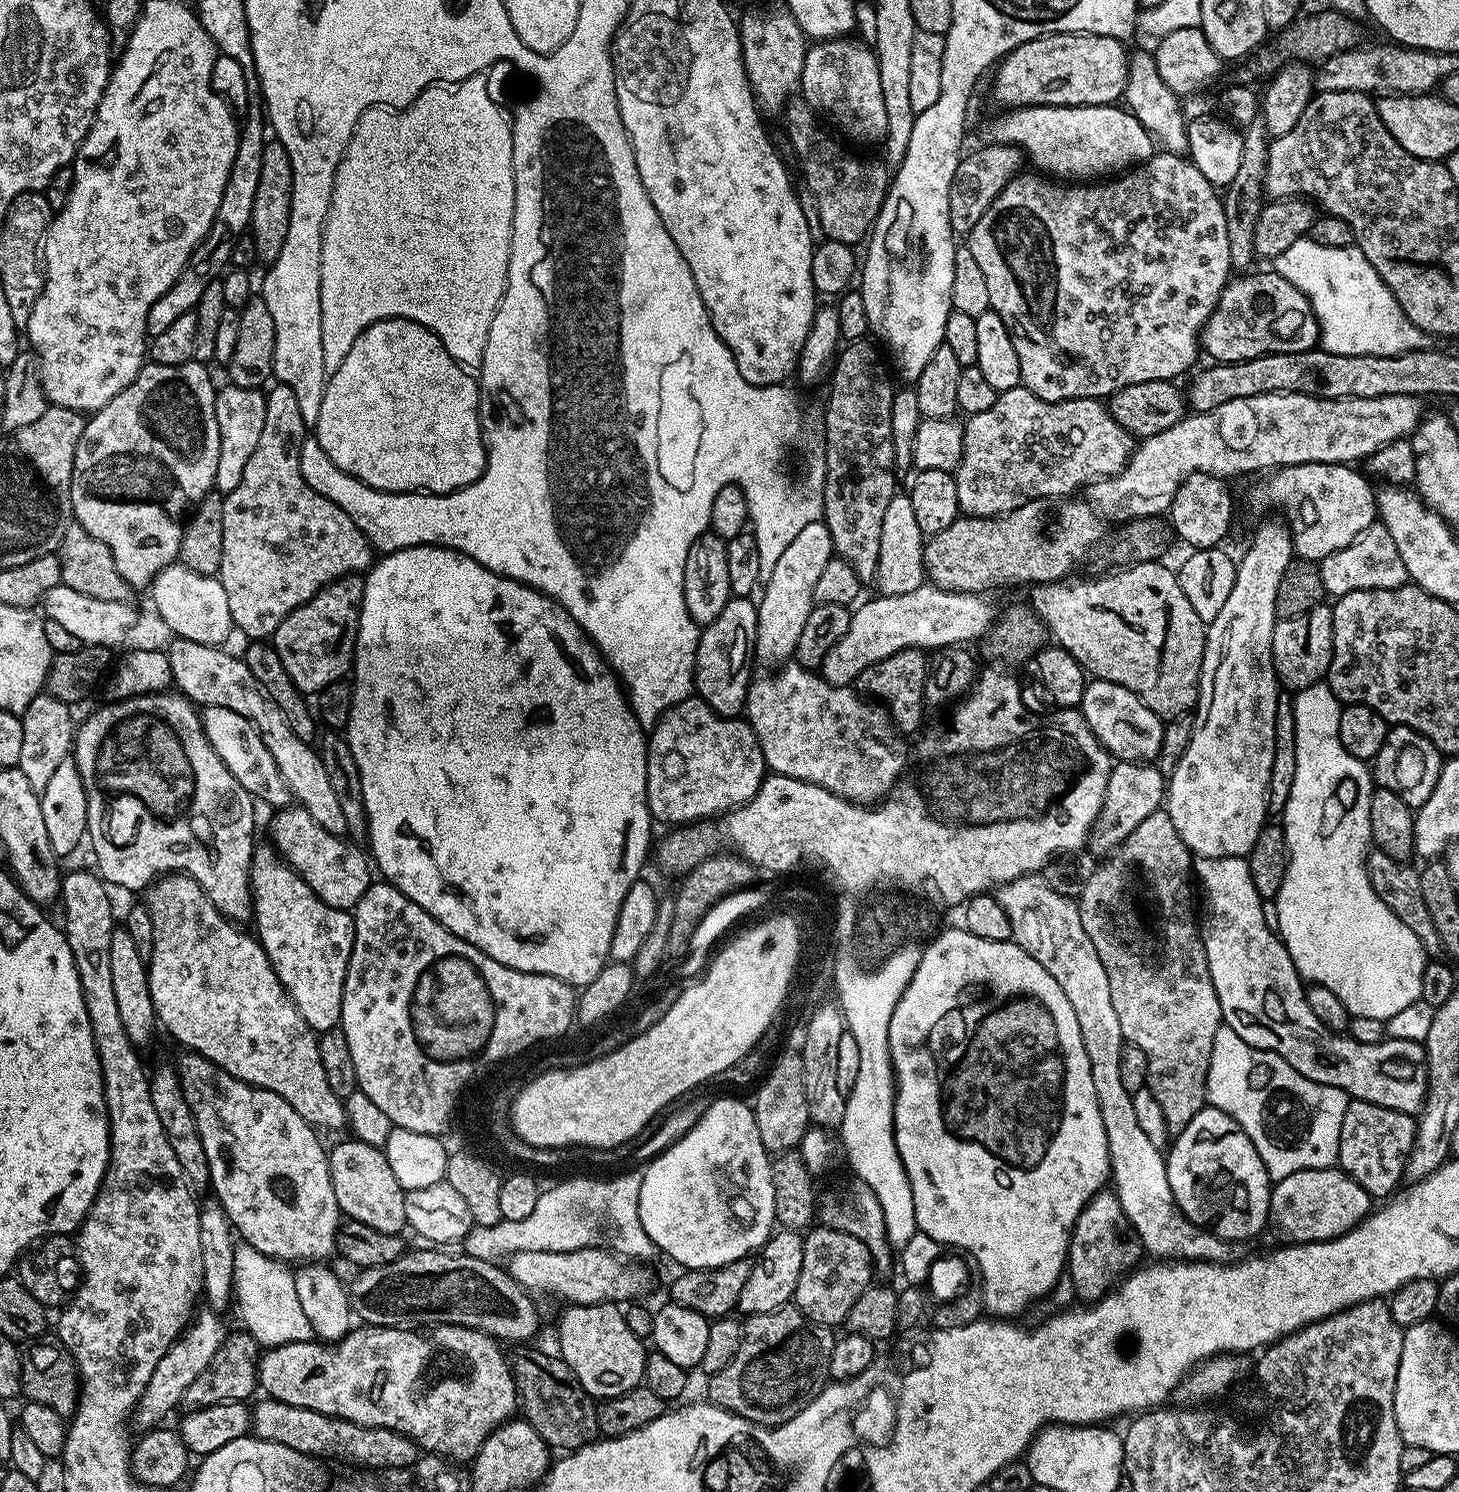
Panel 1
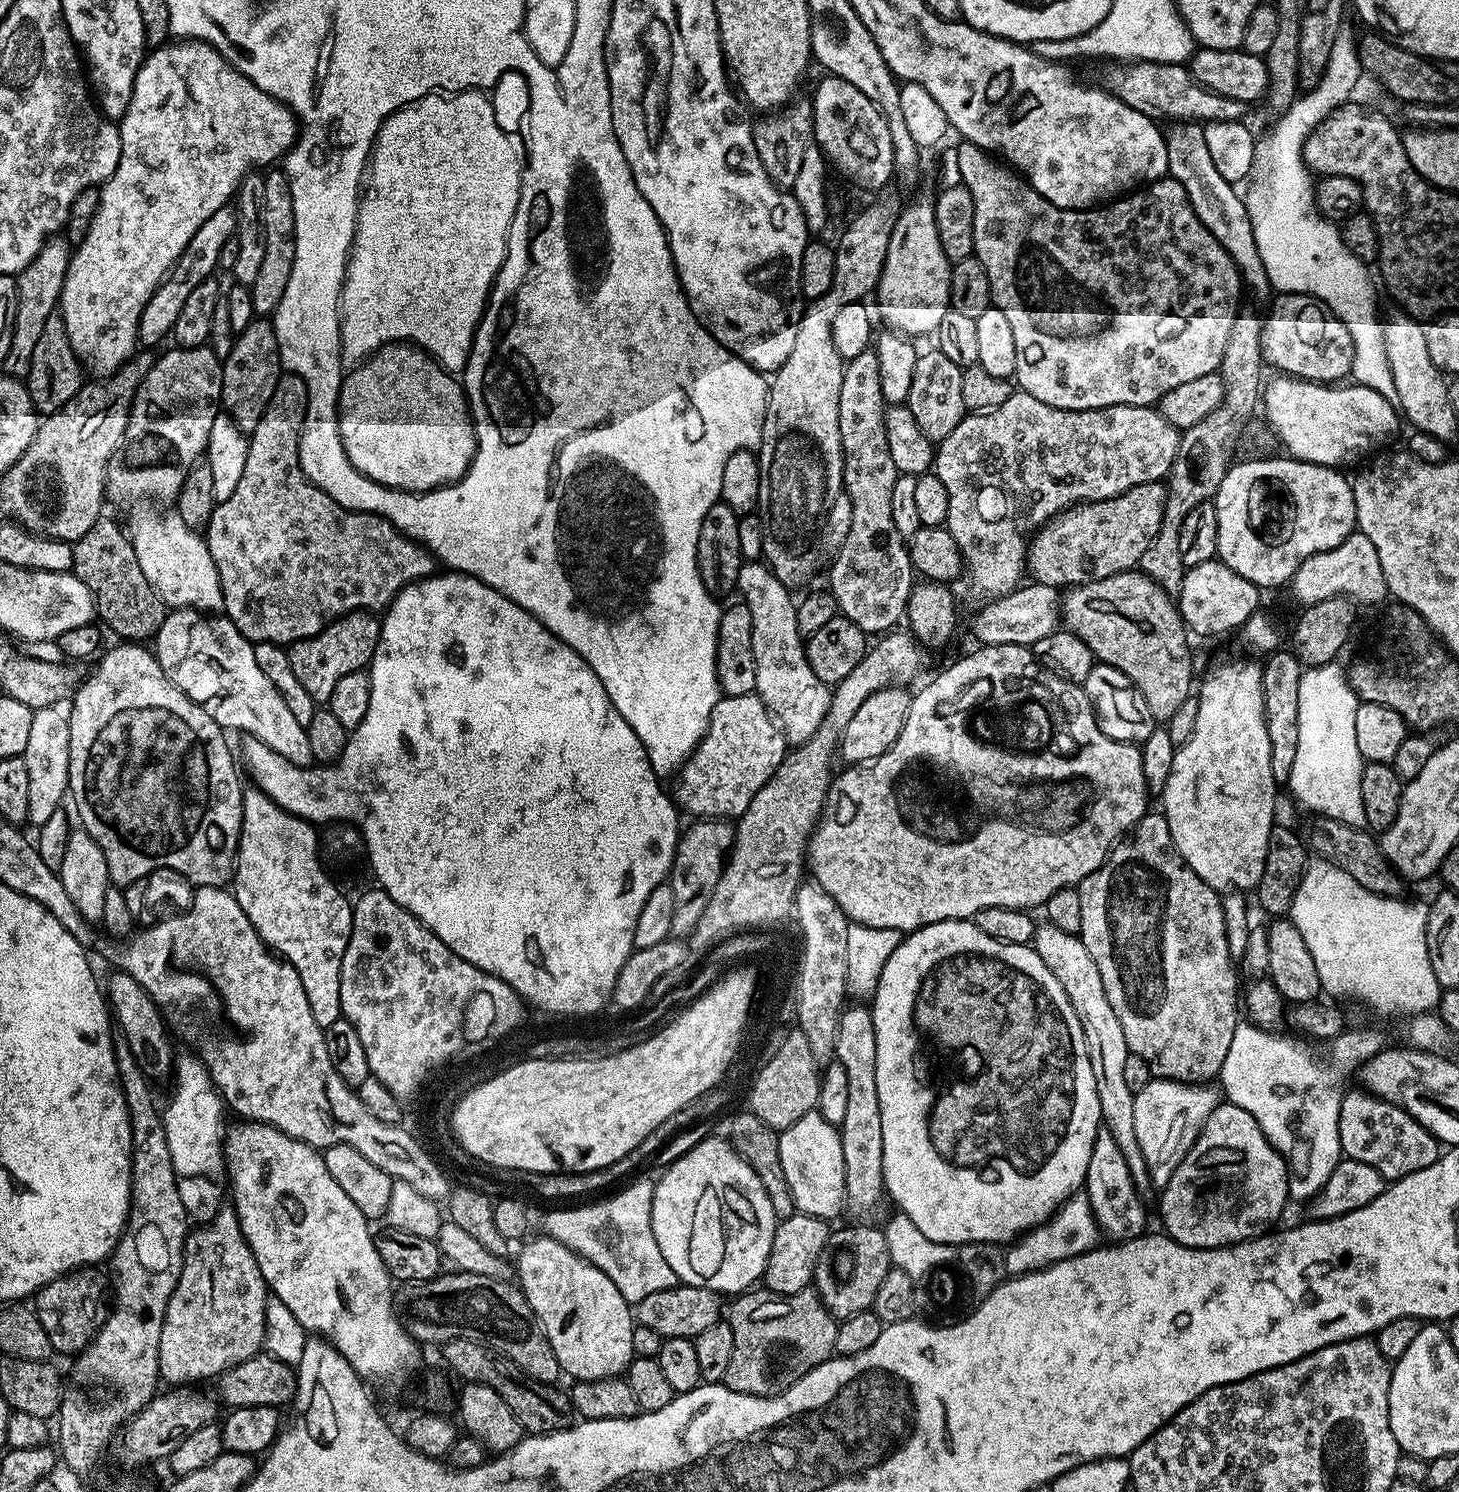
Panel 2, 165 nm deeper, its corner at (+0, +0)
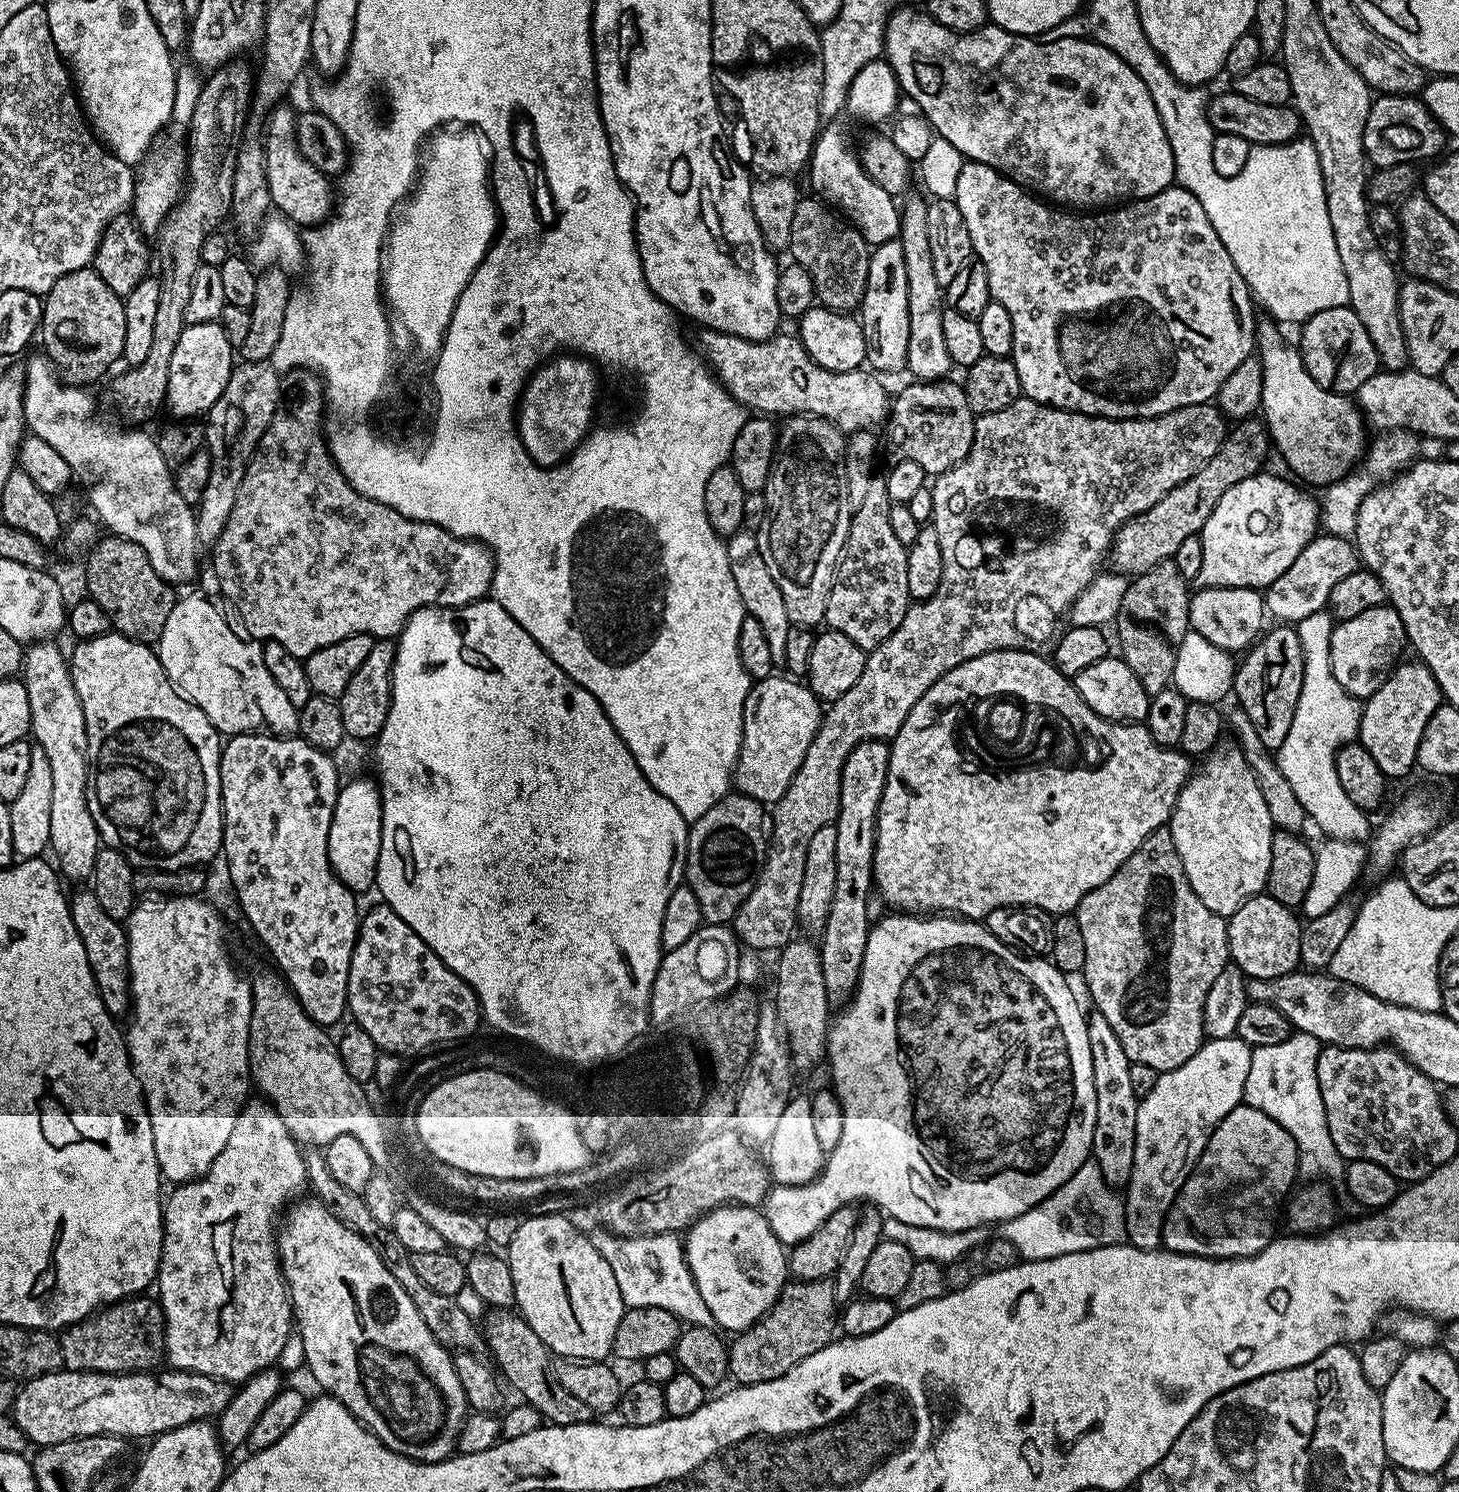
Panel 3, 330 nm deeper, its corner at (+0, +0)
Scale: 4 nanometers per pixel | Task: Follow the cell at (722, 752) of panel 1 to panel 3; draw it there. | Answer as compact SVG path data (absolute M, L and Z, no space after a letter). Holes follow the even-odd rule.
M780 675L757 680L748 691L742 746L734 773L735 791L765 806L775 806L782 794L786 794L794 774L798 774L802 766L802 758L806 758L806 750L810 750L810 742L814 742L822 719L821 701L807 683Z

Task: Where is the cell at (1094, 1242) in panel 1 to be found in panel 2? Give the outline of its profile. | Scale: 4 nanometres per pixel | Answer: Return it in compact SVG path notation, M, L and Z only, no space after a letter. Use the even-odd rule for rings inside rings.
M1107 1130L1096 1133L1094 1146L1090 1154L1090 1166L1086 1170L1086 1178L1082 1185L1086 1193L1090 1210L1099 1231L1112 1242L1134 1240L1145 1235L1148 1224L1148 1212L1144 1209L1141 1189L1137 1188L1130 1174L1130 1166L1126 1166L1126 1158L1122 1158L1122 1150L1118 1142L1114 1142L1114 1134Z

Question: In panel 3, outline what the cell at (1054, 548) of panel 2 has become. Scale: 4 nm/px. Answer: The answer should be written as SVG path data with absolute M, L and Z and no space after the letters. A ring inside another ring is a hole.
M1249 418L1239 421L1233 428L1236 429L1225 435L1218 454L1214 454L1198 474L1174 486L1166 498L1154 502L1150 510L1130 518L1117 530L1110 549L1110 564L1112 560L1111 567L1115 571L1129 578L1141 576L1146 570L1158 566L1158 562L1173 559L1182 541L1200 535L1202 526L1206 526L1206 518L1210 518L1214 506L1218 506L1218 498L1222 498L1230 486L1238 486L1242 478L1257 475L1265 467L1270 437L1264 420Z

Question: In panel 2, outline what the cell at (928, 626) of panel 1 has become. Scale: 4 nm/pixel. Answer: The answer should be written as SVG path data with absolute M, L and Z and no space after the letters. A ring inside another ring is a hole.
M1025 583L1016 591L991 601L987 607L976 624L977 641L981 645L1016 643L1031 646L1046 638L1046 634L1057 631L1062 624L1061 593L1045 584Z

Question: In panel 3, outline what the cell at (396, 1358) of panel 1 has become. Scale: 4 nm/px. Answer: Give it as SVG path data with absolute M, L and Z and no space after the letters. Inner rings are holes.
M164 1371L51 1372L19 1385L10 1415L28 1442L43 1446L83 1436L155 1438L195 1420L211 1421L232 1400L233 1385L218 1376Z

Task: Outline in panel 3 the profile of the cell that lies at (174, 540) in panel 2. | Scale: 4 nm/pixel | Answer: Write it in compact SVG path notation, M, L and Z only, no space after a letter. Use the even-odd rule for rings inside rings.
M37 354L23 373L24 379L24 414L27 431L50 442L54 450L70 466L73 477L84 487L88 500L94 511L100 515L99 523L108 527L107 531L114 536L121 536L146 550L150 566L170 585L179 586L196 576L200 568L200 551L202 545L196 530L196 514L193 505L187 504L178 494L173 469L162 458L162 450L155 439L147 436L144 430L127 432L124 428L115 428L104 420L95 420L96 400L89 389L84 386L65 384L55 368L48 363L47 356Z

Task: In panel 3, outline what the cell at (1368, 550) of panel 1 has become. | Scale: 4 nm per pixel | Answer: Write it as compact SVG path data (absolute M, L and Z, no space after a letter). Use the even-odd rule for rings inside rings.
M1317 535L1309 542L1306 550L1294 558L1290 570L1282 574L1266 589L1266 612L1269 617L1277 616L1280 622L1295 622L1306 618L1306 614L1325 611L1330 590L1342 582L1349 574L1354 574L1361 567L1362 561L1351 539L1343 536Z

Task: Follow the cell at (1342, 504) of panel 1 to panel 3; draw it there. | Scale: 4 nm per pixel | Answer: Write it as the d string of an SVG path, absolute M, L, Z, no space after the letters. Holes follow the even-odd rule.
M1268 470L1230 486L1200 531L1202 570L1198 570L1195 583L1205 588L1264 590L1282 578L1294 558L1316 539L1322 524L1321 509L1315 508L1300 488L1280 476L1271 476Z

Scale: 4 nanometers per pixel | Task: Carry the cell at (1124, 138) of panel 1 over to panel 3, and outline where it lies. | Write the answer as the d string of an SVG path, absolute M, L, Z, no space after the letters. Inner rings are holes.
M897 7L888 17L883 55L894 70L896 81L900 83L901 93L905 97L909 96L921 108L917 109L931 124L933 133L950 142L950 145L956 147L964 158L982 162L1004 176L1009 176L1016 184L1047 198L1053 205L1067 206L1072 210L1104 210L1109 206L1120 206L1131 200L1145 200L1147 196L1153 196L1173 187L1176 179L1174 154L1170 150L1170 142L1166 138L1162 118L1158 118L1154 98L1150 98L1150 90L1146 90L1146 82L1142 82L1142 78L1138 78L1135 70L1126 62L1122 62L1122 58L1118 58L1118 54L1114 54L1112 48L1079 36L1040 39L1019 36L1007 32L1005 28L995 26L977 28L975 32L955 32L933 20L927 11L915 12L912 8L899 8Z

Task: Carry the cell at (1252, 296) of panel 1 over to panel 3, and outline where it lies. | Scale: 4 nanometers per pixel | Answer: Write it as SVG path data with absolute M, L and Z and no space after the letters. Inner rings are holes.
M1350 306L1315 312L1309 320L1303 321L1303 328L1304 366L1318 386L1328 388L1332 392L1355 394L1362 382L1366 382L1366 378L1370 378L1381 367L1378 354L1374 350L1374 342L1370 342L1366 326L1362 326L1358 314L1354 314Z

